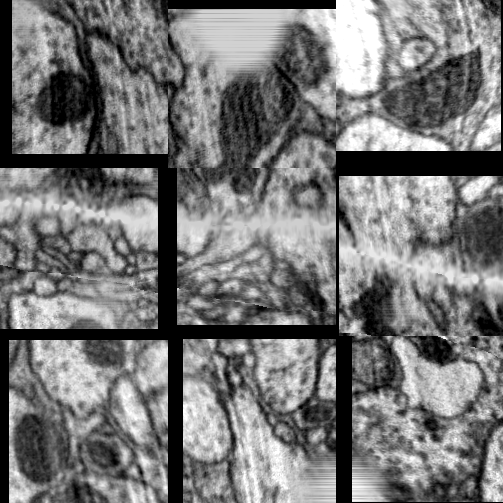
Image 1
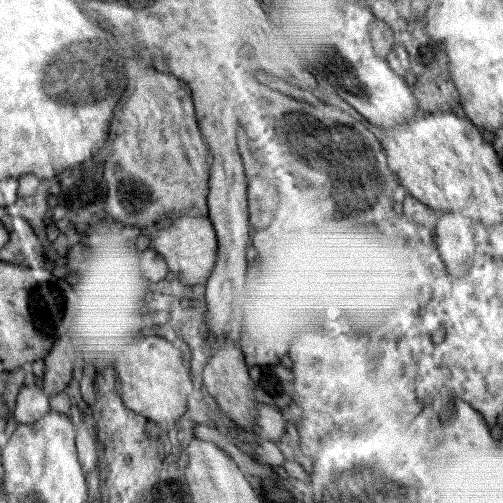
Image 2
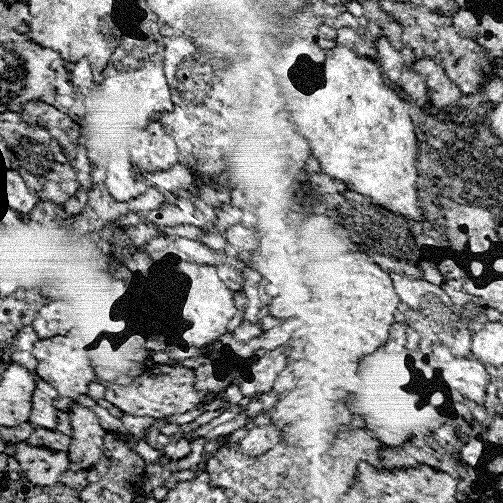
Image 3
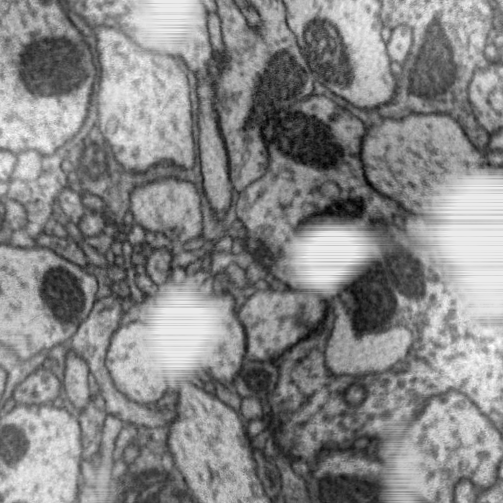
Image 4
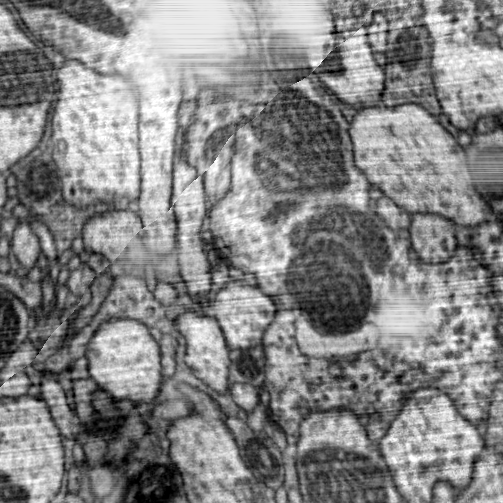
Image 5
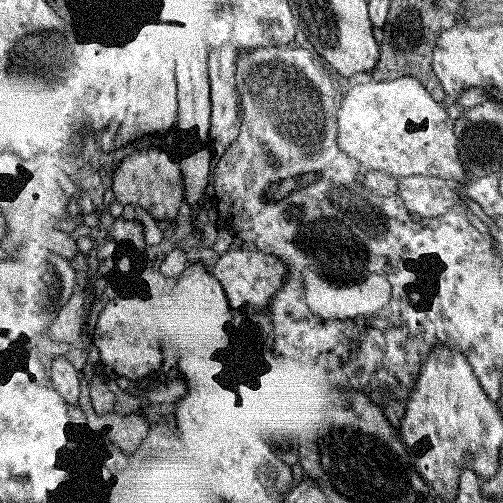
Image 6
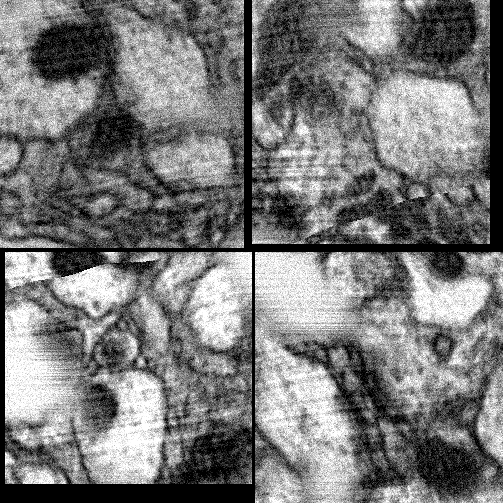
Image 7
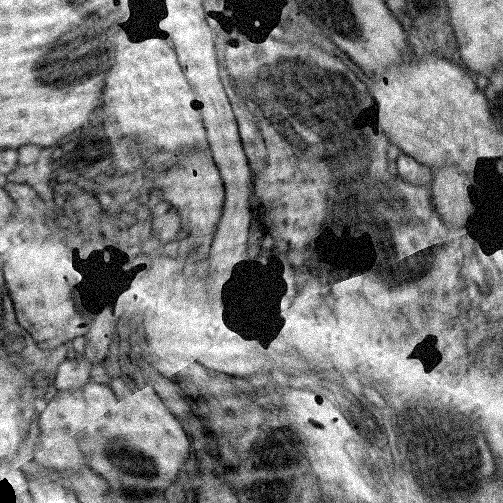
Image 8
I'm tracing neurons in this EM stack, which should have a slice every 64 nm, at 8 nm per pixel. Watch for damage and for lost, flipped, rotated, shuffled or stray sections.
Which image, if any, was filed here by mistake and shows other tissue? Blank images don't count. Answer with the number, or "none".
3

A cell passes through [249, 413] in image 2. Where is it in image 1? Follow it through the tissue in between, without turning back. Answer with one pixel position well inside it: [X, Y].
[289, 353]

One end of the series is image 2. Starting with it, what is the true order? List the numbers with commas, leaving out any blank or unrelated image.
2, 8, 5, 6, 4, 7, 1

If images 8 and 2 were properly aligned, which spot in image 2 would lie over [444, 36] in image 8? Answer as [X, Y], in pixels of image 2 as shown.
[448, 92]

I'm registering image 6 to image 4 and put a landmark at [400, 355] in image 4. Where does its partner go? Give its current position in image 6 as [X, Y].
[384, 299]

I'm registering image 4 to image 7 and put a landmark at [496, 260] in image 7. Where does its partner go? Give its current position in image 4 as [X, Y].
[426, 307]

